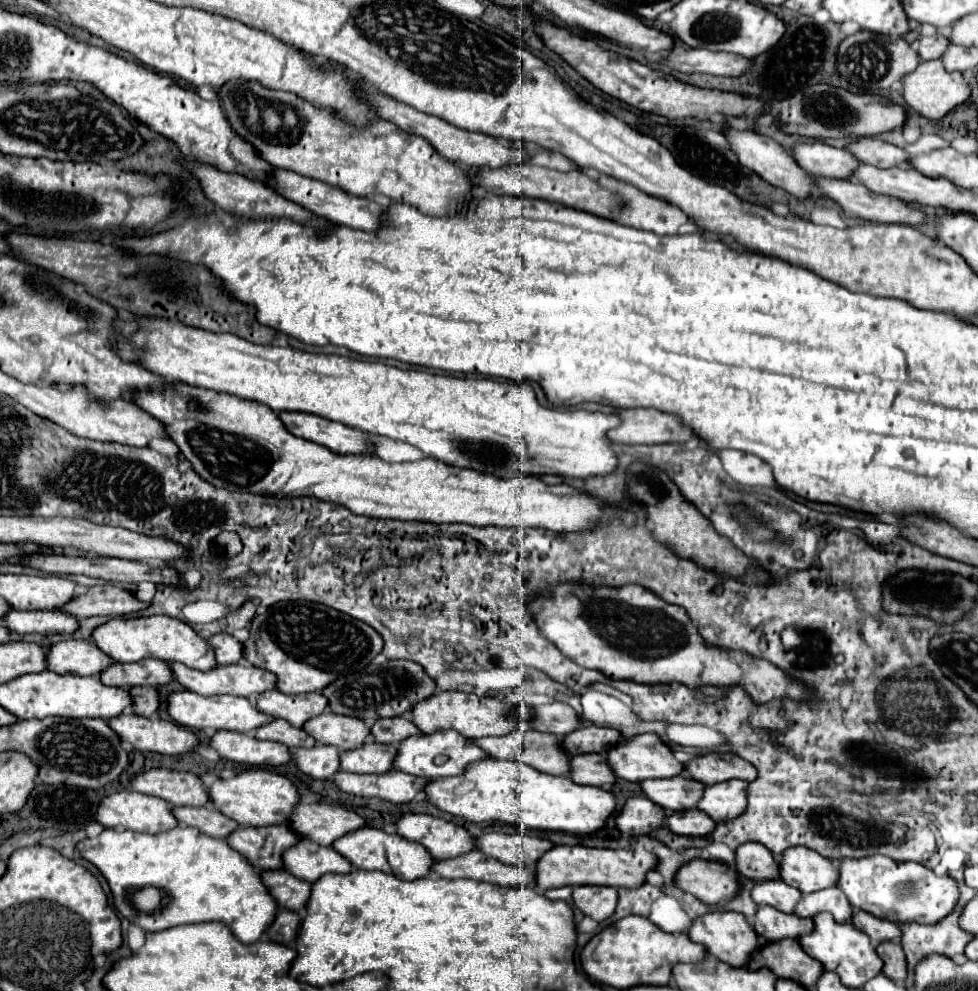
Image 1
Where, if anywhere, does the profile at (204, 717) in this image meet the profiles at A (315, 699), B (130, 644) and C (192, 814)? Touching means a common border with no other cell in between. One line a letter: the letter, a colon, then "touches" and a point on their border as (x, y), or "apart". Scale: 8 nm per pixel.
A: touches (261, 710)
B: apart
C: apart

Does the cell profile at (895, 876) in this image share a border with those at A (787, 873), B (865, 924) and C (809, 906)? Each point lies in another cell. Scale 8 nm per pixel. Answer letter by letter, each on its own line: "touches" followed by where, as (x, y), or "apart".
A: touches (838, 873)
B: touches (878, 917)
C: touches (846, 897)

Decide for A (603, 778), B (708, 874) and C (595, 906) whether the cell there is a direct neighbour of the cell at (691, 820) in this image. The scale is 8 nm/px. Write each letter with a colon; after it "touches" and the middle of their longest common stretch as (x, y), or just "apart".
A: apart
B: apart
C: apart

